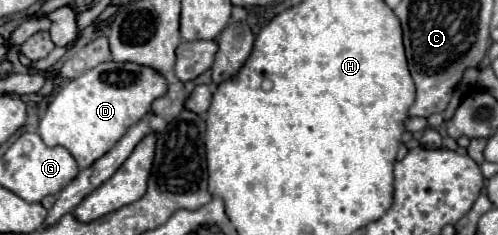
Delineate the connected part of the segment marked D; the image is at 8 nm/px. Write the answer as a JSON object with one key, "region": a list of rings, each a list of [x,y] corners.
{"region":[[[106,61],[106,63],[96,65],[94,69],[86,71],[84,75],[80,75],[80,77],[76,77],[76,79],[72,79],[66,85],[60,87],[60,91],[56,93],[56,97],[52,99],[52,103],[48,105],[46,113],[40,119],[38,133],[40,133],[42,141],[48,147],[56,147],[56,145],[66,147],[72,153],[72,157],[76,159],[78,167],[86,169],[96,159],[100,159],[104,153],[108,153],[114,147],[114,143],[134,123],[138,123],[150,111],[152,101],[158,99],[158,97],[162,97],[164,93],[166,93],[166,79],[160,73],[152,71],[150,67],[140,67],[140,65],[134,65],[134,63]]]}

